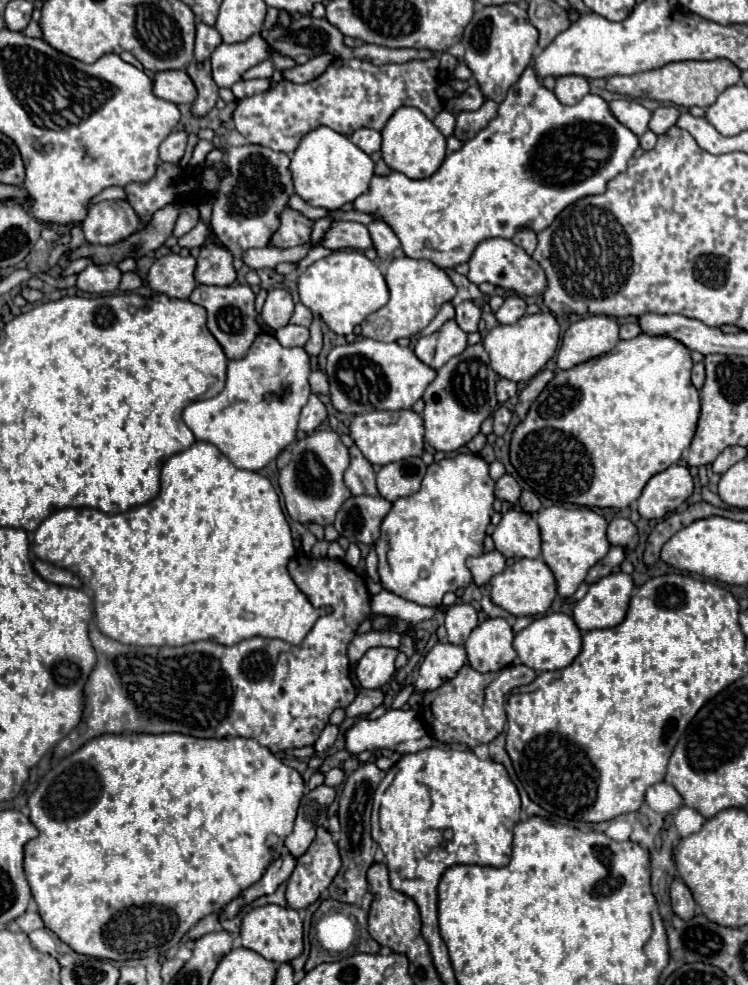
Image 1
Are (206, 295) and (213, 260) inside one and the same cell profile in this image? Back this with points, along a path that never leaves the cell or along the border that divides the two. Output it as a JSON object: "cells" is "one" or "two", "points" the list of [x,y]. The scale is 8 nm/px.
{"cells":"two","points":[[197,285],[212,285],[224,287],[231,286],[233,285],[233,283],[236,282]]}

